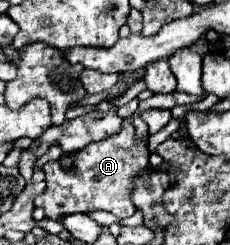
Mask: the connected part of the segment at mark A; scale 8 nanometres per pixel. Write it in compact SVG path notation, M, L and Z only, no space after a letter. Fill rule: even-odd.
M135 117L123 119L123 127L119 133L103 141L95 141L83 147L81 151L73 153L71 155L73 165L69 169L65 169L59 159L43 165L47 187L41 195L35 197L33 203L35 207L41 207L45 211L47 219L61 223L65 215L89 213L95 209L109 211L117 219L127 219L135 213L135 205L131 201L133 185L135 185L135 179L139 177L139 171L149 167L151 153L147 147L147 137L137 139L133 119Z

